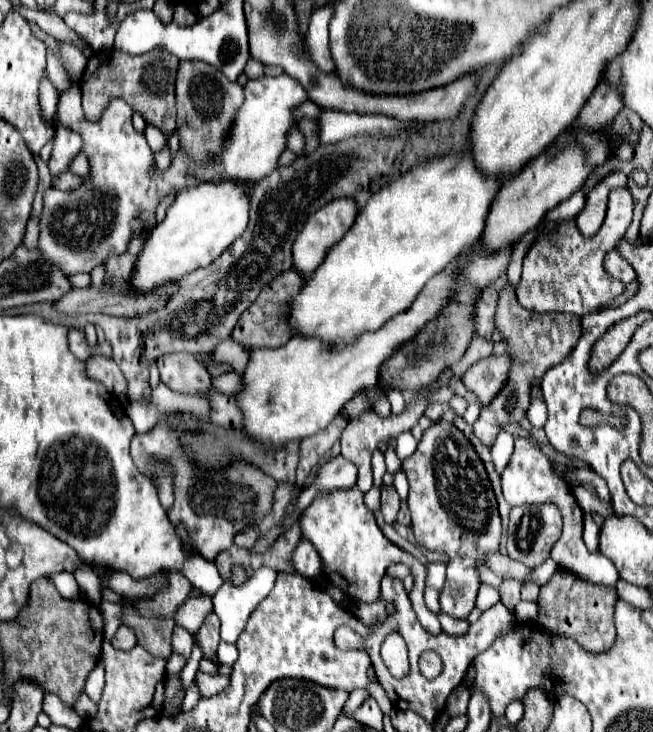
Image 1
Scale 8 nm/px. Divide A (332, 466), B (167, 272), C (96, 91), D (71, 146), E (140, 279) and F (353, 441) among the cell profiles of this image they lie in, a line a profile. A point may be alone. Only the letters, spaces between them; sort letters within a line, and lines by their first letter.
A
B E
C
D
F

